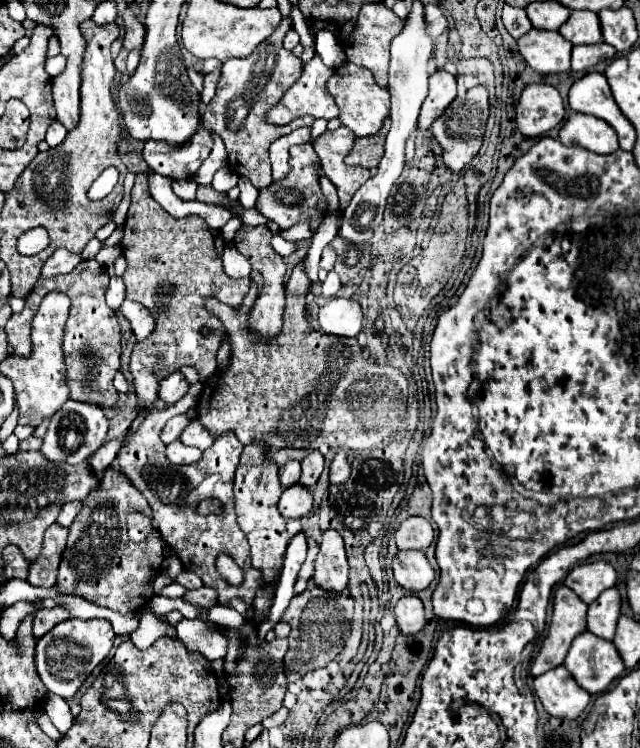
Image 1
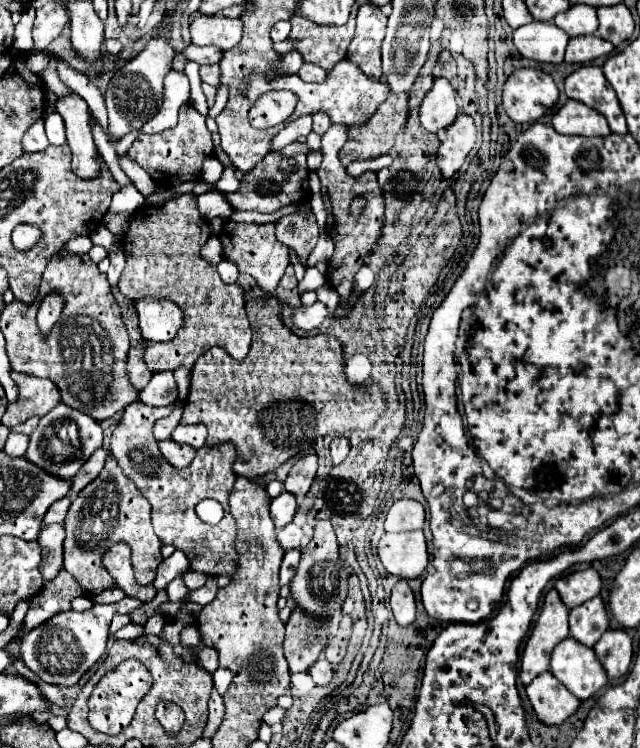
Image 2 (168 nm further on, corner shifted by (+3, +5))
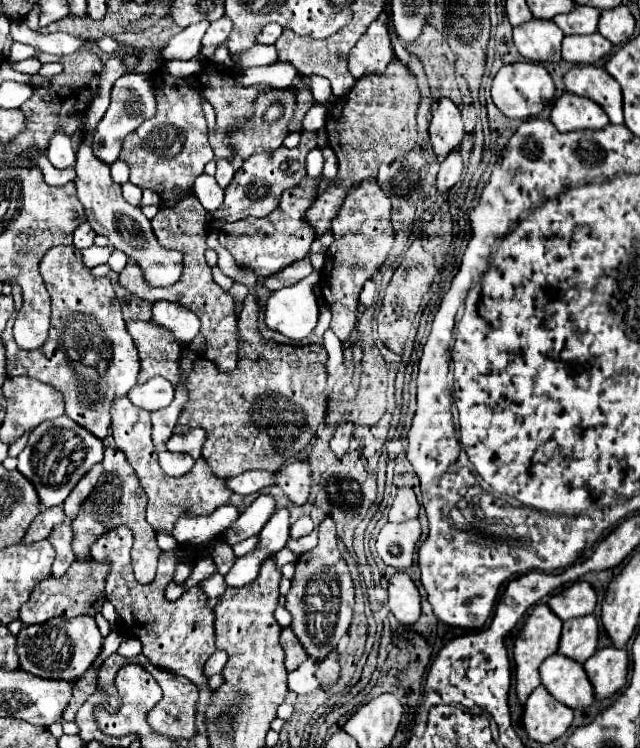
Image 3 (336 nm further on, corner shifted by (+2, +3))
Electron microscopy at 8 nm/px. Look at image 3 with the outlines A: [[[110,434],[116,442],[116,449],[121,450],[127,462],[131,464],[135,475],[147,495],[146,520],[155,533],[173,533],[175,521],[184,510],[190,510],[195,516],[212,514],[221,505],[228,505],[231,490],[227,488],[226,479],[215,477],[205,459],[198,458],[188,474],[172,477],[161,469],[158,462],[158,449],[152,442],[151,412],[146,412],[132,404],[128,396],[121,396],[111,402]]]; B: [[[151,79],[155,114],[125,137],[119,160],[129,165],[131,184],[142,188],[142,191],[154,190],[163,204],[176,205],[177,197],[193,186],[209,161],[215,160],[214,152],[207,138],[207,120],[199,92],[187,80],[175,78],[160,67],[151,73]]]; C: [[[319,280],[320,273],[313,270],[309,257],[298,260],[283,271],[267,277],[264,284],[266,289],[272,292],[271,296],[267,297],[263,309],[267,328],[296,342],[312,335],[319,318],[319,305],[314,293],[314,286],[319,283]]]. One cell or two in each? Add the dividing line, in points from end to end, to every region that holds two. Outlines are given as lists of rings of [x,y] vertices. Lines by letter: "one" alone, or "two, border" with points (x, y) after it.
A: one
B: one
C: two, border (314, 271), (292, 285), (281, 287), (272, 293)

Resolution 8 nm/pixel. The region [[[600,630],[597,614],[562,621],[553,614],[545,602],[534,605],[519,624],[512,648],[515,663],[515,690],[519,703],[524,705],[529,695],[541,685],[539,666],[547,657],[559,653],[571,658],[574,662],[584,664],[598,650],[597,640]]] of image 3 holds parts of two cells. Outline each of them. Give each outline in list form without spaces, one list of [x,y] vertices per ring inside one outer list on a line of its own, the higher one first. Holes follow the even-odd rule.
[[[545,602],[534,605],[526,617],[519,624],[517,635],[513,642],[513,662],[515,663],[515,690],[519,703],[525,704],[529,695],[541,685],[539,679],[539,666],[545,659],[555,653],[561,639],[563,621],[553,614]]]
[[[597,614],[563,621],[557,653],[584,664],[598,650],[600,630]]]

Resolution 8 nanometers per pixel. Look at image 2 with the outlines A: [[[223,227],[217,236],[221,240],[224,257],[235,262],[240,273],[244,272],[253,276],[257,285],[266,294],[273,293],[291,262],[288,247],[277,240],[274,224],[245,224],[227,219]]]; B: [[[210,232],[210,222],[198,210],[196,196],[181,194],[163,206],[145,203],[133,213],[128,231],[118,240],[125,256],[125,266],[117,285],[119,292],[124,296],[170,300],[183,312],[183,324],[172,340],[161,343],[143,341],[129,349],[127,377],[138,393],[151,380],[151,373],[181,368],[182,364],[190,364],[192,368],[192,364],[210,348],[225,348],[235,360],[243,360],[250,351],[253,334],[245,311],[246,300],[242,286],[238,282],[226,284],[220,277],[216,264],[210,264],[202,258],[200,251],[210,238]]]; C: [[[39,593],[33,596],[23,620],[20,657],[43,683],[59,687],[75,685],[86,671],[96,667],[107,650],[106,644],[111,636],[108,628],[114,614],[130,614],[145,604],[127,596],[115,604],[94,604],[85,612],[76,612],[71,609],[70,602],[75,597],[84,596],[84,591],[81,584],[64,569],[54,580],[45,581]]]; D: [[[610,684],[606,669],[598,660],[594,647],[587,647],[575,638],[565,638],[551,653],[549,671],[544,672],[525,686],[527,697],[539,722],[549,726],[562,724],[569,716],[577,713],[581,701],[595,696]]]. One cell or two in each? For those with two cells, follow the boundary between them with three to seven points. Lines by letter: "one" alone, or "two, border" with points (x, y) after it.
A: one
B: two, border (143, 342), (142, 360), (150, 373)
C: two, border (70, 609), (52, 615), (40, 625), (23, 633)
D: two, border (548, 671), (565, 686), (581, 700)

